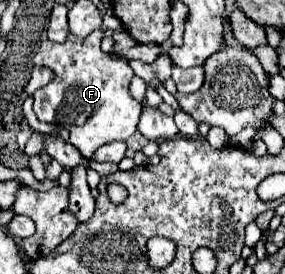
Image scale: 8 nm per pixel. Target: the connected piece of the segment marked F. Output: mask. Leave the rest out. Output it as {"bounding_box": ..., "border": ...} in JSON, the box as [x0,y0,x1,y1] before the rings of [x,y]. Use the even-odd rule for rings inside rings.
{"bounding_box":[34,29,142,159],"border":[[[96,29],[88,37],[68,35],[64,43],[44,41],[34,55],[36,67],[46,67],[54,73],[52,83],[38,89],[34,97],[34,113],[40,121],[66,127],[72,145],[84,159],[92,159],[94,151],[112,141],[126,141],[138,125],[142,105],[128,93],[134,71],[128,63],[108,57],[100,49],[102,31]]]}

